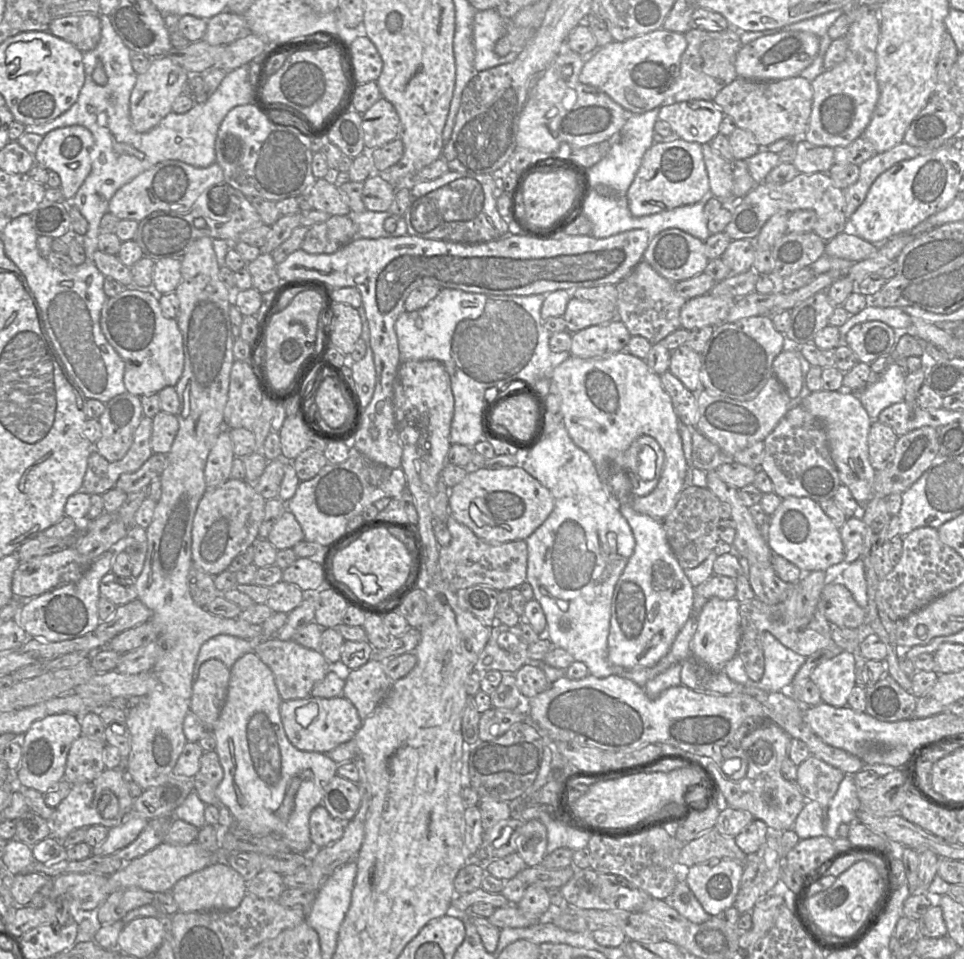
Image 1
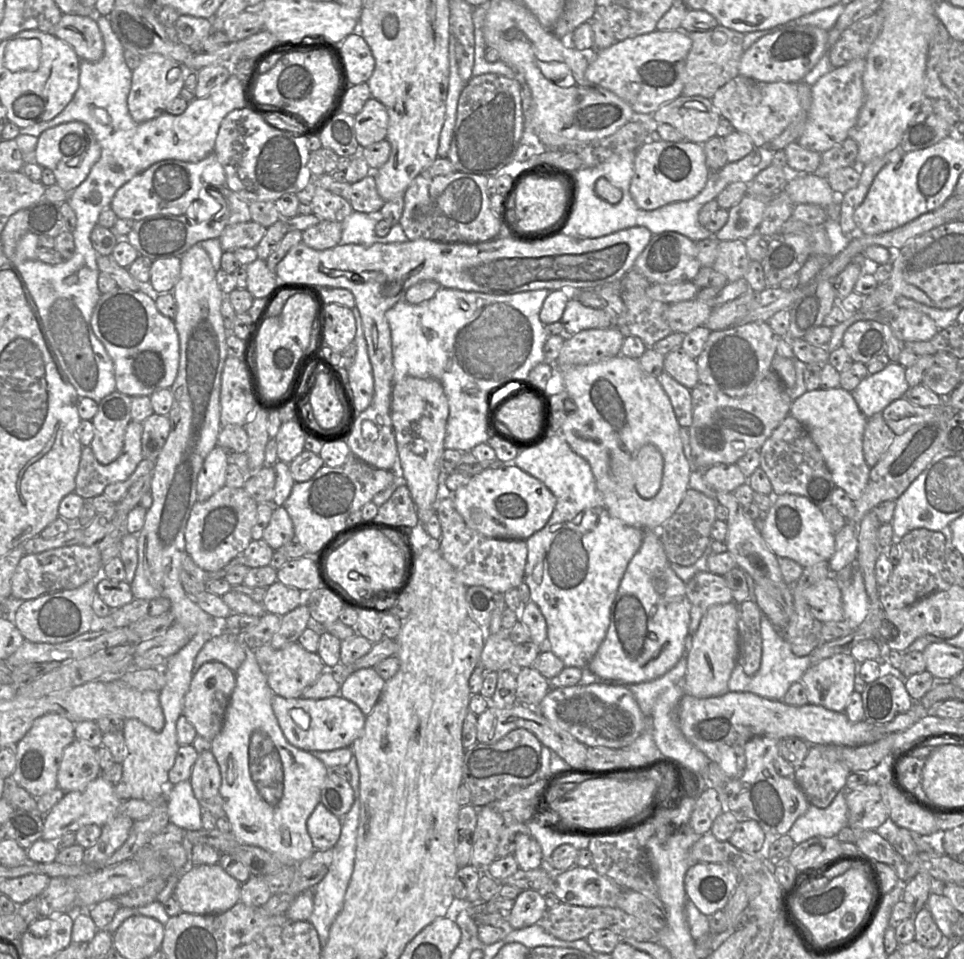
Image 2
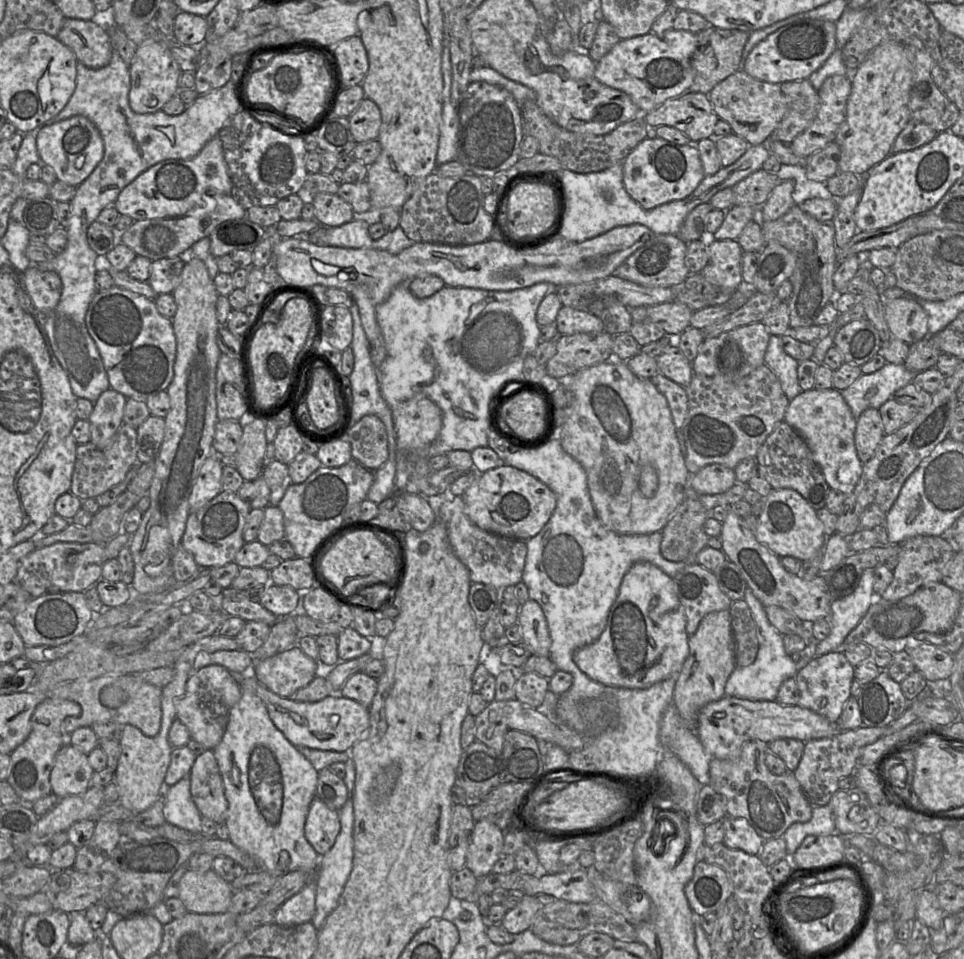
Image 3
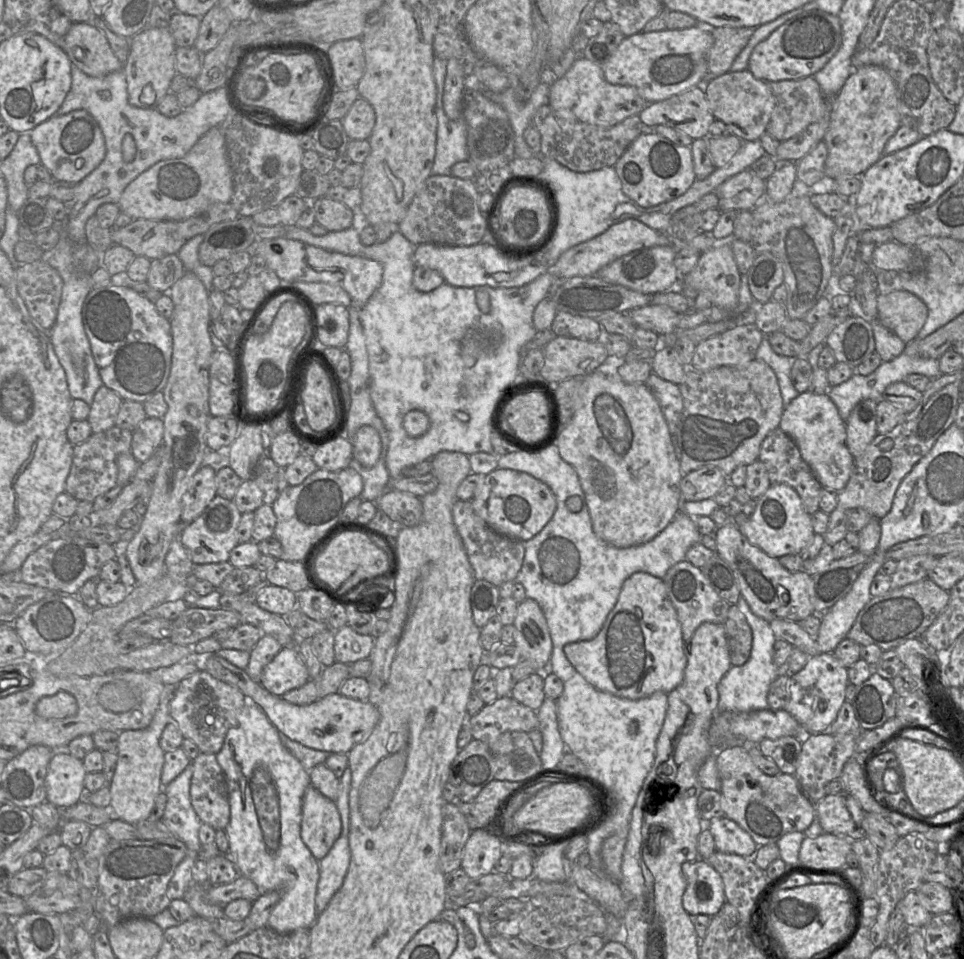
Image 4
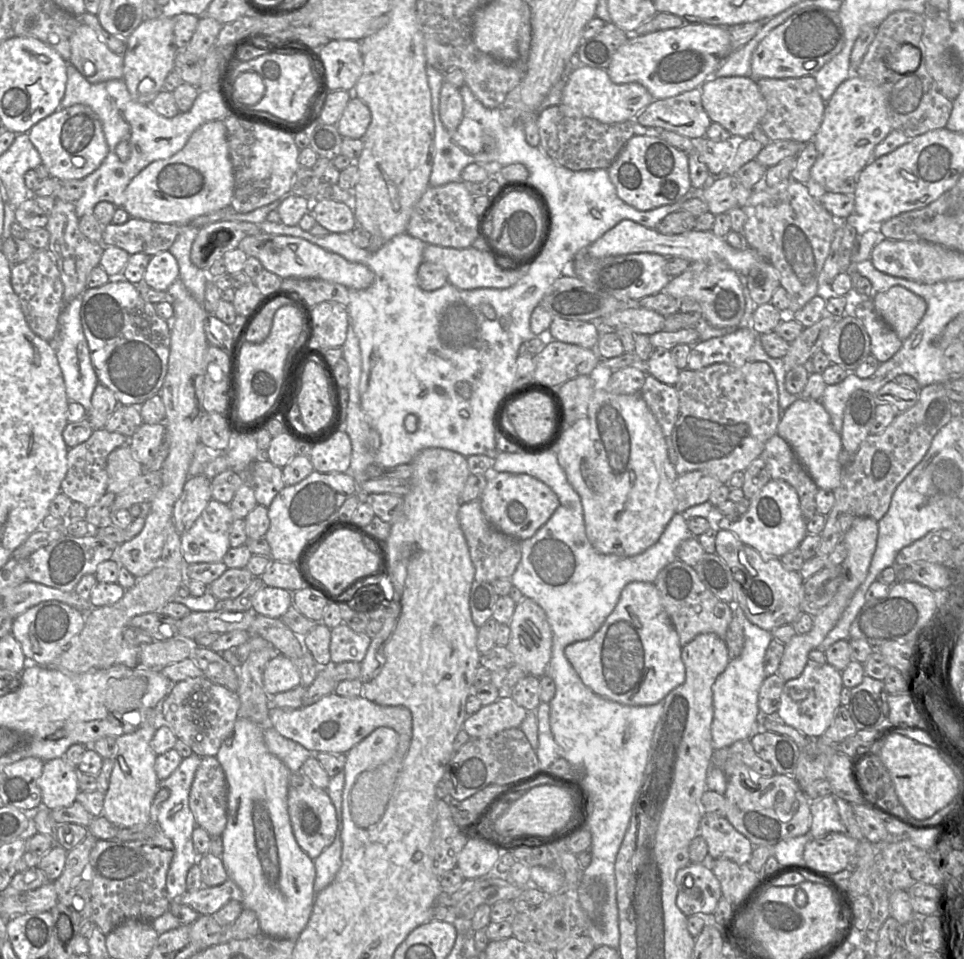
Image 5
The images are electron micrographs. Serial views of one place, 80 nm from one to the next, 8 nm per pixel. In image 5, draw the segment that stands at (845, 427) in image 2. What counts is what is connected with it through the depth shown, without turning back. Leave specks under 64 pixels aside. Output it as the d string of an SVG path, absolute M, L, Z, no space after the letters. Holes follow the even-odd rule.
M797 399L782 412L777 434L789 443L819 489L834 491L839 487L844 469L839 461L843 445L840 433L834 430L830 415L820 401Z

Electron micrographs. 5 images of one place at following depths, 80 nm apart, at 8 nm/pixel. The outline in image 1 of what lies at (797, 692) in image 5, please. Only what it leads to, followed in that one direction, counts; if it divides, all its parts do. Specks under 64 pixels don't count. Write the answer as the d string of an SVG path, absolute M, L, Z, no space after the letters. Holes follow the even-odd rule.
M843 650L837 656L819 664L811 673L810 680L820 690L822 703L848 706L848 699L856 685L854 654Z

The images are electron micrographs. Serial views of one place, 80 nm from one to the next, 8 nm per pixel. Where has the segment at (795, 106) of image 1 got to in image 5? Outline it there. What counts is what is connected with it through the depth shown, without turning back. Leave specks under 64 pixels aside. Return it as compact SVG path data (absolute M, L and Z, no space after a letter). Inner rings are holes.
M748 76L720 77L706 80L701 86L702 105L712 122L719 123L732 136L748 138L767 111L766 101L761 94L757 80Z

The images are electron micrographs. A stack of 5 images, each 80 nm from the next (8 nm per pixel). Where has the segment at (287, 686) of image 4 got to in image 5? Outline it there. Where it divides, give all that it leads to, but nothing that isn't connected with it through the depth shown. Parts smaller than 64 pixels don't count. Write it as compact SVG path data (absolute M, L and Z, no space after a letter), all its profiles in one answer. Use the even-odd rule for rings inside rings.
M276 653L276 656L266 664L263 684L269 696L289 691L301 685L299 668L290 658Z

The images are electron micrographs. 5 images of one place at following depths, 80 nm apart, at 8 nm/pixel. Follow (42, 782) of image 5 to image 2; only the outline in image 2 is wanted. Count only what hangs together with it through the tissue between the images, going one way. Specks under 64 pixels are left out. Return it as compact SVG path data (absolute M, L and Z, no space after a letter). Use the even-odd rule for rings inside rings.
M74 740L63 751L57 785L65 793L82 790L101 773L96 748Z

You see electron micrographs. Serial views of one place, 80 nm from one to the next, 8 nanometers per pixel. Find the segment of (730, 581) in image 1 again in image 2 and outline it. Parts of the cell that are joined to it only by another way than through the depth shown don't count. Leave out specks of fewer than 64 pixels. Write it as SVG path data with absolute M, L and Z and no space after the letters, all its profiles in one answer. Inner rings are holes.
M710 571L695 574L686 582L686 594L691 603L689 635L698 629L701 618L711 606L733 601L725 578Z

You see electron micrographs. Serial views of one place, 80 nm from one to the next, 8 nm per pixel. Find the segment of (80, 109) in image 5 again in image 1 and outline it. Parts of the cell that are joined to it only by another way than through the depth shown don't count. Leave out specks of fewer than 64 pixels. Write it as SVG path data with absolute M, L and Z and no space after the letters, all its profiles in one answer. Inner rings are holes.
M80 125L57 128L43 136L36 153L33 155L35 164L59 175L63 201L69 202L89 175L91 171L90 153L93 145L93 135L87 128Z

